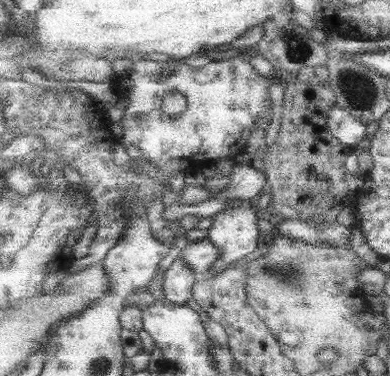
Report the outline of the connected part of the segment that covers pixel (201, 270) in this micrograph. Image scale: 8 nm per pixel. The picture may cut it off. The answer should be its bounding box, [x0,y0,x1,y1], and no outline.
[179,238,221,281]

